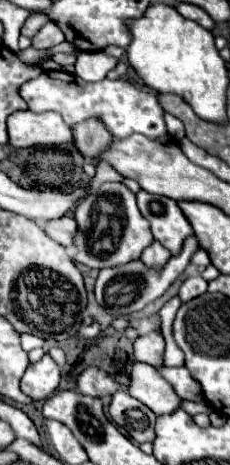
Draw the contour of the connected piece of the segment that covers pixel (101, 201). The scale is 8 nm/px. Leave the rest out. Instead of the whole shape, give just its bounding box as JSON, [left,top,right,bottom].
[74,183,154,271]

